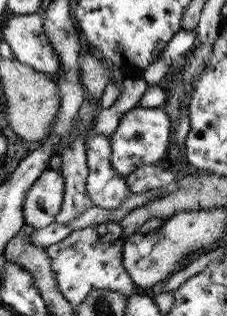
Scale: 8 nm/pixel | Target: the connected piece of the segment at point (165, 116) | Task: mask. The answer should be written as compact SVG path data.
M141 104L126 111L111 138L111 164L119 175L125 177L141 165L159 164L169 149L172 127L169 114L164 107L143 107Z

